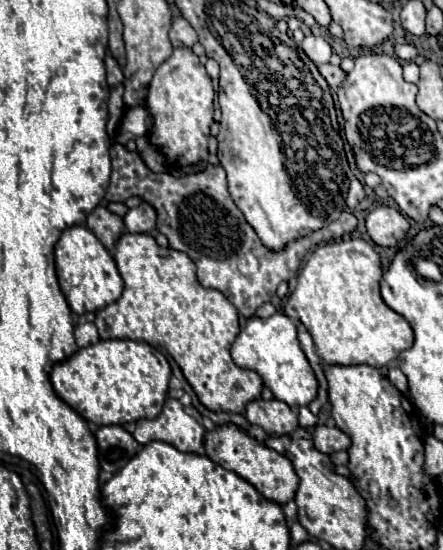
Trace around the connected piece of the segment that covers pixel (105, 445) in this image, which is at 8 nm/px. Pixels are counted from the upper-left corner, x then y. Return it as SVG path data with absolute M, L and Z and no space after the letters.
M120 425L100 427L96 431L96 443L98 443L100 467L102 467L102 471L110 471L110 473L120 471L142 447Z

